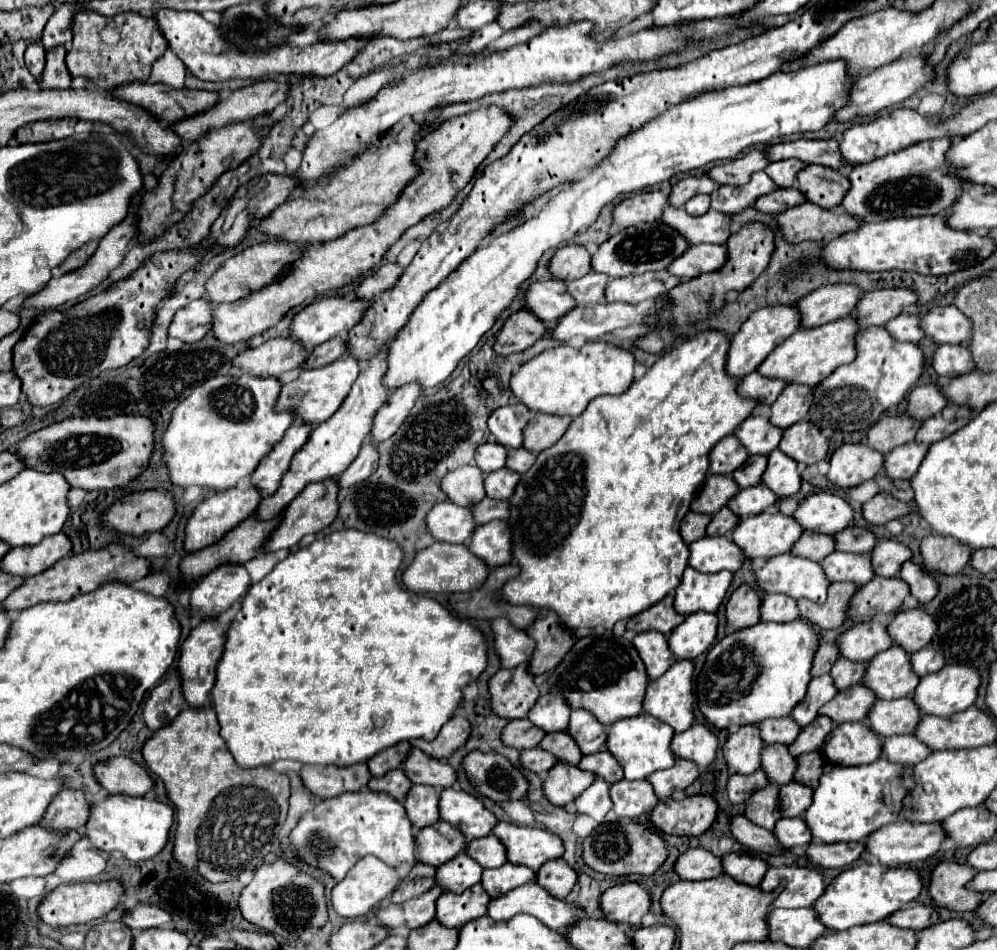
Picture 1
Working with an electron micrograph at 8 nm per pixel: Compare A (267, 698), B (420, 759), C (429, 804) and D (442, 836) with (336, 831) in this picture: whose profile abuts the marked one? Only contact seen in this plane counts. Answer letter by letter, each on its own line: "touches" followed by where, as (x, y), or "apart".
A: apart
B: apart
C: touches (407, 817)
D: touches (414, 846)

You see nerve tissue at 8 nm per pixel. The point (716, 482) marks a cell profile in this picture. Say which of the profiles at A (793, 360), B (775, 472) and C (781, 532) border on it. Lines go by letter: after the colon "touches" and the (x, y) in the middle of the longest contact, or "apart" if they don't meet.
A: apart
B: apart
C: apart

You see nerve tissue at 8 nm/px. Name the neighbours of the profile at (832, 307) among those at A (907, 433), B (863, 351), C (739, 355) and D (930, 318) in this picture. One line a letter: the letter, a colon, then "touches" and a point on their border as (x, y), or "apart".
A: apart
B: apart
C: touches (798, 315)
D: apart

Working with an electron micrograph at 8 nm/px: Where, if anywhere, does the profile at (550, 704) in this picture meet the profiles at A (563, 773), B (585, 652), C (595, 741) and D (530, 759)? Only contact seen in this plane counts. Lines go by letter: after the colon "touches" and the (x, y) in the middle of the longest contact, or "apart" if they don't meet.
A: apart
B: touches (559, 696)
C: touches (568, 720)
D: apart

